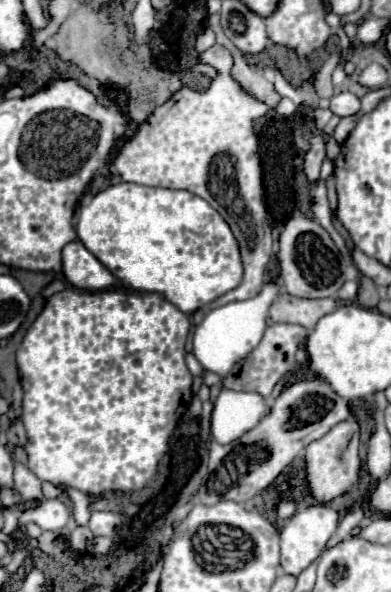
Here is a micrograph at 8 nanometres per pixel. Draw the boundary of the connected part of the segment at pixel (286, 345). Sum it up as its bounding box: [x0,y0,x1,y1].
[222,324,308,398]

